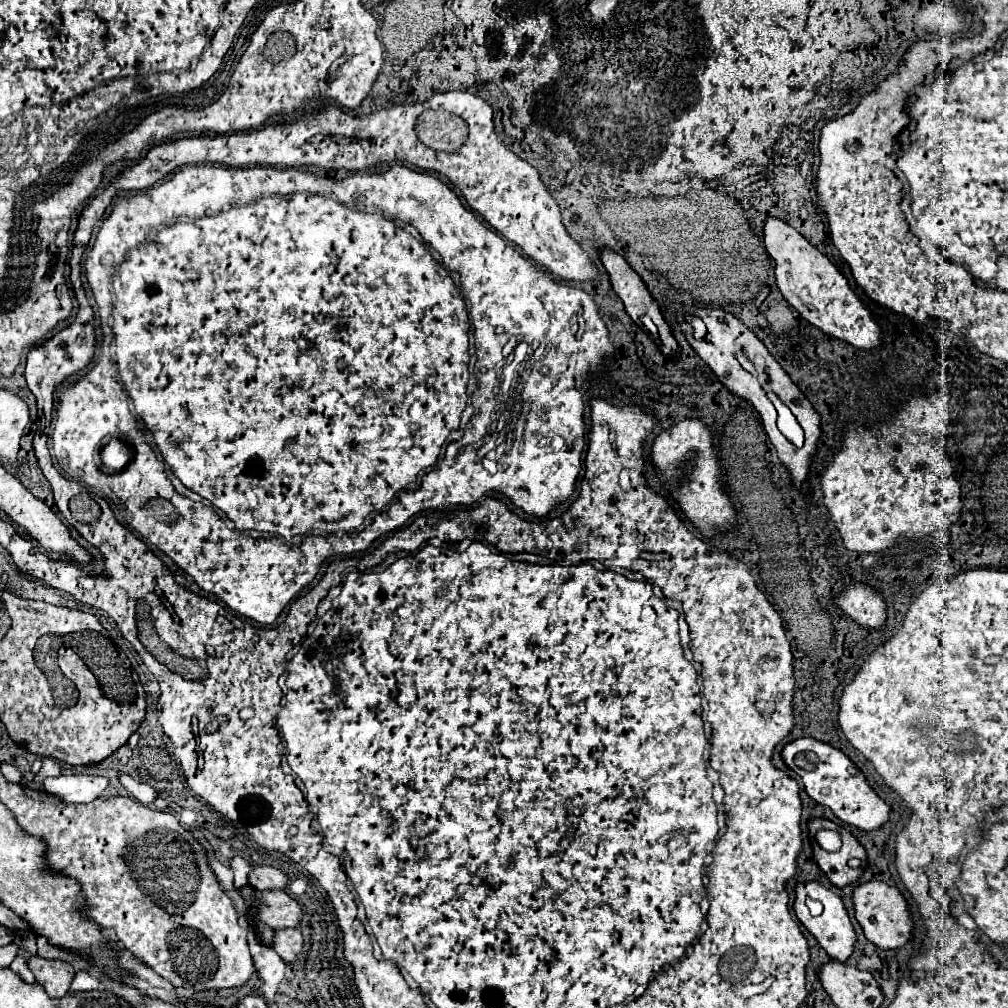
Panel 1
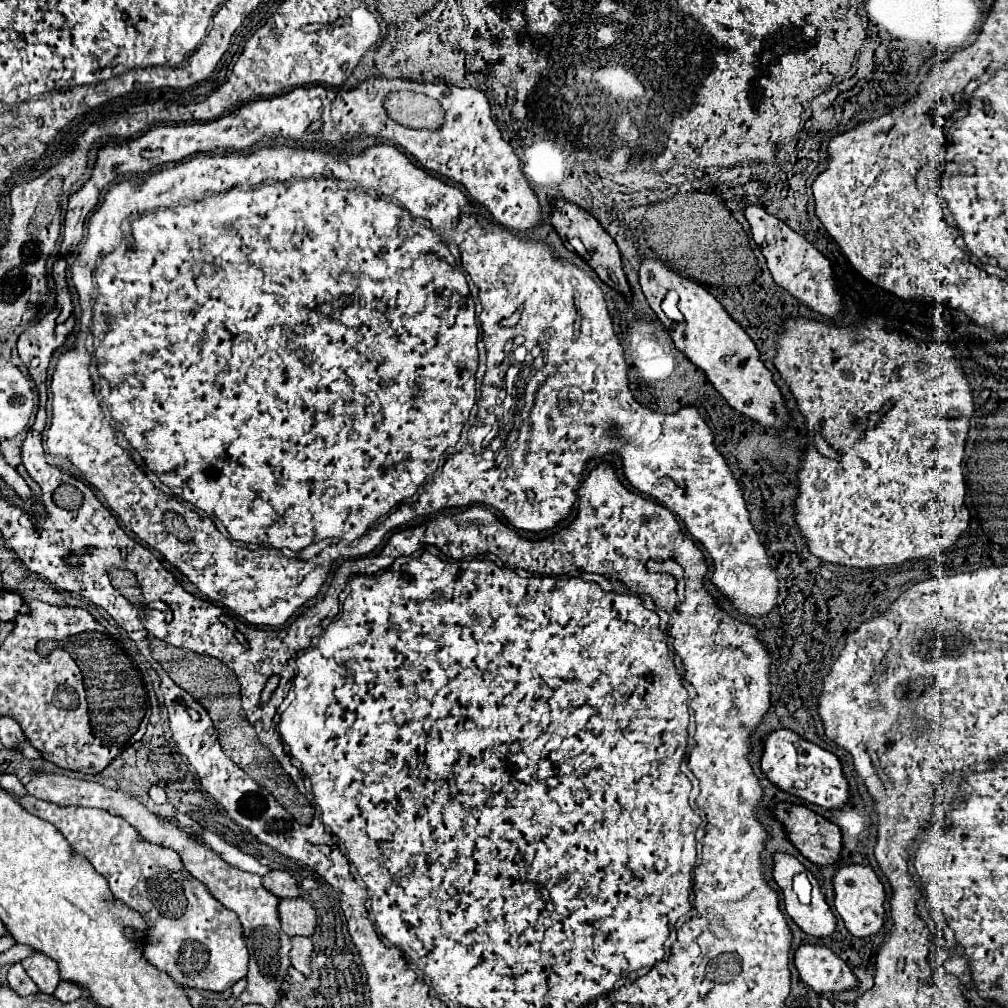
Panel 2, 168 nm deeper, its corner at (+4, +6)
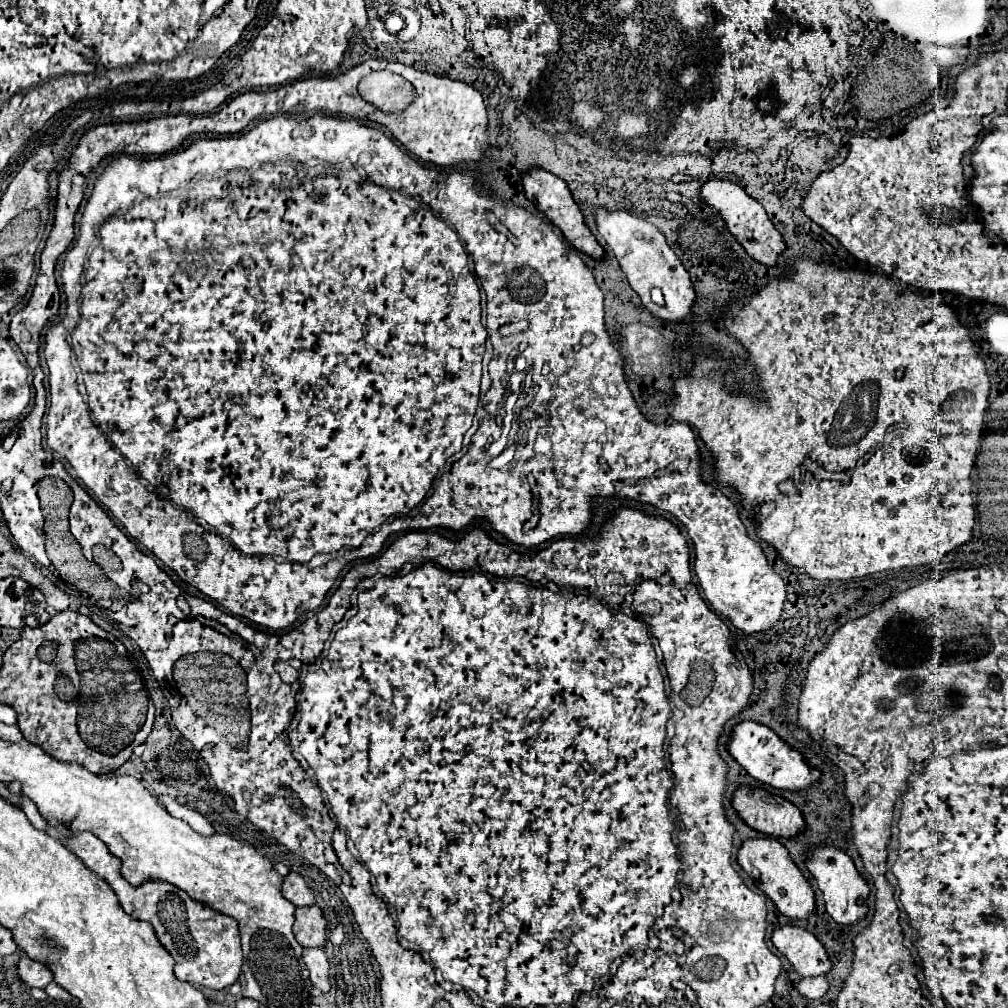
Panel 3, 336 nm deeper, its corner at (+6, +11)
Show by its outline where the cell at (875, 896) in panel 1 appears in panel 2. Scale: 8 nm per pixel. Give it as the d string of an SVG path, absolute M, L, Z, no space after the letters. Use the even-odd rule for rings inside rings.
M851 864L851 866L839 868L833 878L833 888L835 888L835 908L845 922L845 928L853 936L867 938L867 936L877 934L883 928L883 924L885 924L885 906L883 906L885 888L871 866Z

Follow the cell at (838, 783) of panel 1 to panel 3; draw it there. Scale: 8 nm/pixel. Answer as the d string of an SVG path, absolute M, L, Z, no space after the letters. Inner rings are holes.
M741 721L733 727L731 741L727 743L727 751L753 779L759 779L775 789L799 791L799 789L807 789L819 779L819 771L811 769L799 751L783 743L769 727L755 721Z

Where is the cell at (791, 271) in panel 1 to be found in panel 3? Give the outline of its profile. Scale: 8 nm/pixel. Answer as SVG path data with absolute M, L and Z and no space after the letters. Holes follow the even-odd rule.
M711 179L707 183L701 185L699 189L699 199L711 207L715 213L721 215L721 219L727 225L727 231L735 237L735 241L749 253L749 257L753 257L755 261L773 267L777 263L779 253L785 249L783 237L779 235L779 231L773 227L773 223L769 221L765 209L751 199L737 183L731 181L721 181L721 179Z

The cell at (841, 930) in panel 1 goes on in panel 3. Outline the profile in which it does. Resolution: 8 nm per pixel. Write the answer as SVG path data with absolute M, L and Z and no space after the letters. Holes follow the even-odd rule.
M771 837L747 839L741 843L737 851L739 867L757 881L759 889L775 903L777 911L787 915L789 919L807 919L815 913L815 895L809 881L803 877L801 869L789 859L789 851Z

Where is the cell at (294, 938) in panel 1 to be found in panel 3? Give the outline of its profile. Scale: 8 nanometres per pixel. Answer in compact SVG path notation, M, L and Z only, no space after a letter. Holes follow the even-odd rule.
M305 949L303 951L303 961L311 973L313 985L321 993L329 993L331 989L331 979L329 979L329 959L323 949Z

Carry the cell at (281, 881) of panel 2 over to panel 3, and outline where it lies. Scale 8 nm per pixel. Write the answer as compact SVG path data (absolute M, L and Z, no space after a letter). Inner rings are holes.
M289 873L283 881L283 895L297 907L315 905L315 895L299 873Z

